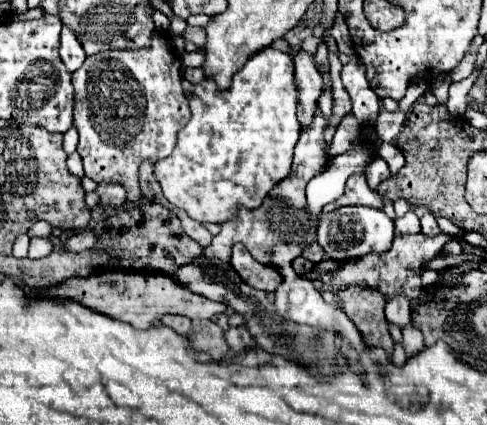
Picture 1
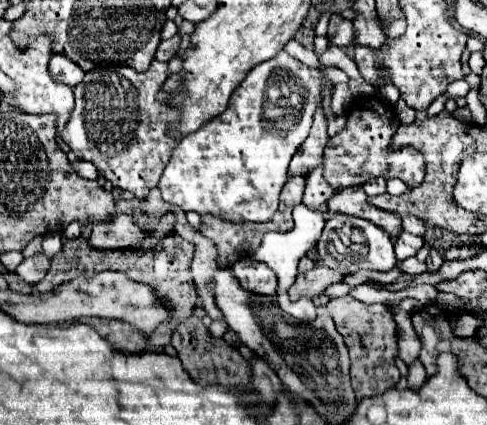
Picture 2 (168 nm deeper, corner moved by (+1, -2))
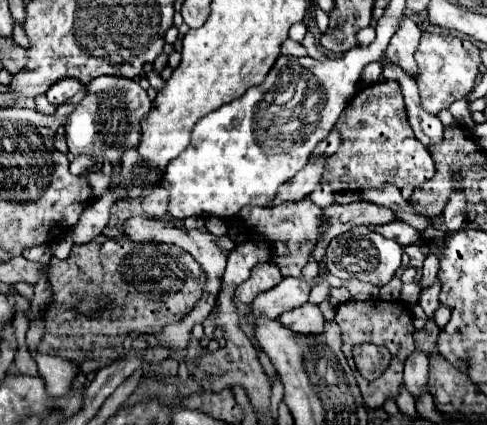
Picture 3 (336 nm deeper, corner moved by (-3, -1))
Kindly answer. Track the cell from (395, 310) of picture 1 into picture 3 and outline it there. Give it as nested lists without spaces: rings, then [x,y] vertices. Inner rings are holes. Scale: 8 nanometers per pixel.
[[[415,351],[405,363],[405,387],[415,401],[423,395],[427,387],[427,377],[429,377],[427,367],[429,367],[429,359],[427,355],[421,355],[421,351]]]

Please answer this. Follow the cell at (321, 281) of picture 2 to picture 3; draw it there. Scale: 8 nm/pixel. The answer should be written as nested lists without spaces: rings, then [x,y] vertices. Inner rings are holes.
[[[285,277],[279,285],[275,285],[273,289],[269,289],[253,299],[251,315],[253,315],[253,319],[257,319],[259,315],[265,315],[267,319],[277,319],[281,313],[307,303],[309,291],[311,291],[311,287],[303,277],[301,279]]]

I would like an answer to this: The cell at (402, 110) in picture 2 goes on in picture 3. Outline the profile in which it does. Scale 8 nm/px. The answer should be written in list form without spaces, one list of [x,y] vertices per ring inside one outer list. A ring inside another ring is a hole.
[[[385,63],[383,77],[393,79],[393,81],[397,81],[401,85],[401,91],[403,91],[403,97],[405,97],[405,105],[407,105],[409,123],[413,127],[415,137],[425,147],[441,143],[441,139],[443,139],[443,125],[437,119],[437,115],[431,115],[431,113],[427,113],[421,107],[421,97],[419,97],[417,83],[401,67],[395,67],[393,63]]]

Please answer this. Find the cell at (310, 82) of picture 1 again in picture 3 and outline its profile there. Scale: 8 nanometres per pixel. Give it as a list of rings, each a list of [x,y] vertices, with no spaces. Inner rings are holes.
[[[325,157],[317,159],[317,161],[309,161],[307,167],[303,167],[303,171],[299,171],[295,177],[291,177],[287,183],[283,183],[275,195],[273,201],[267,203],[267,207],[277,207],[289,201],[301,201],[305,197],[309,197],[309,193],[321,183],[321,173],[323,173],[323,165],[325,165]]]

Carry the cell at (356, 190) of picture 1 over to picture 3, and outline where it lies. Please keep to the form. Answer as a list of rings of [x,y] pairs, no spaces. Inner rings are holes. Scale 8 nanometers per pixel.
[[[399,219],[385,223],[385,225],[375,225],[375,231],[381,233],[383,237],[387,237],[387,239],[397,241],[401,247],[413,245],[421,239],[421,233],[417,229],[413,229],[411,225],[407,225],[405,221],[399,221]]]

